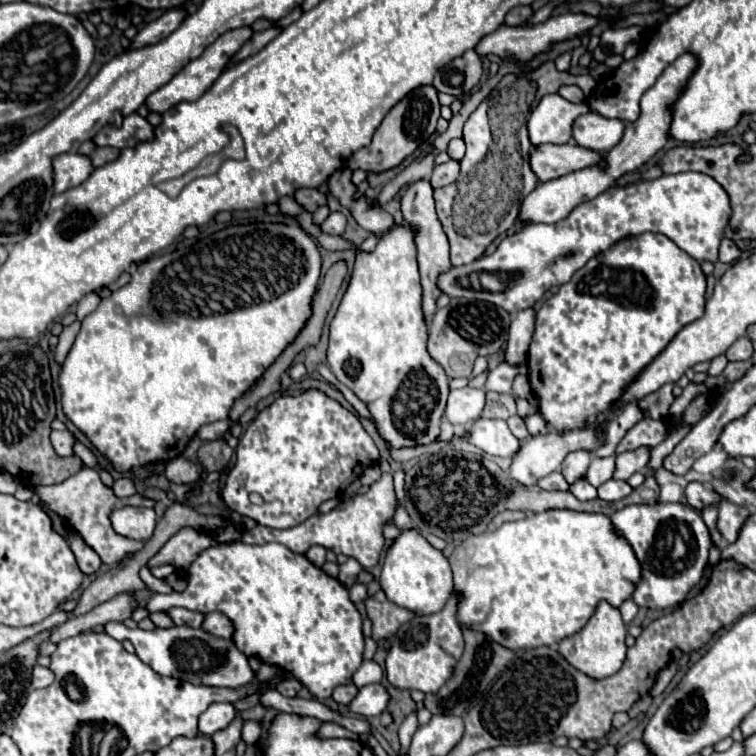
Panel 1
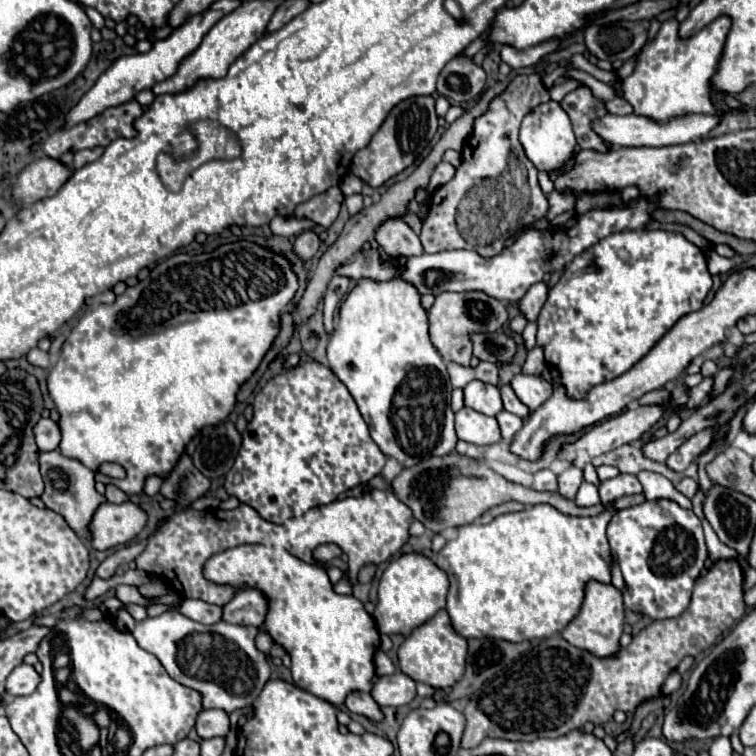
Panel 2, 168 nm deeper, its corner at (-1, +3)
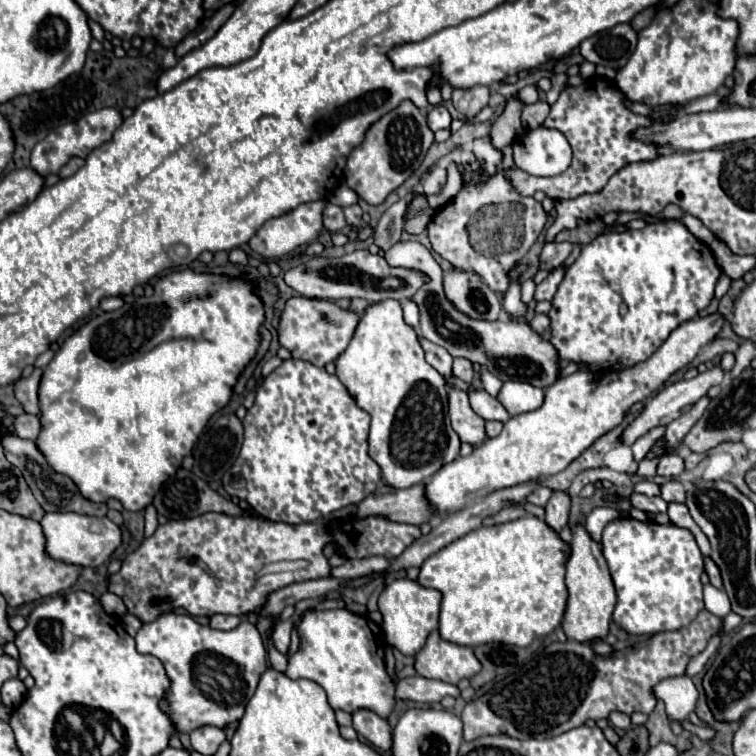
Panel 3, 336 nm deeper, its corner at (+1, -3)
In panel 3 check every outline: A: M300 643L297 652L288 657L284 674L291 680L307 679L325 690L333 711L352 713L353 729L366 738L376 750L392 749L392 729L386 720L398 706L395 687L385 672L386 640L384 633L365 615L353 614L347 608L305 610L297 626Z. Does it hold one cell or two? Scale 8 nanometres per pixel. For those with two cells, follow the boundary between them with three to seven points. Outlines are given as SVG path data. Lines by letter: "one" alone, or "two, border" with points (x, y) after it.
A: two, border (352, 713), (357, 708), (367, 708), (386, 718)

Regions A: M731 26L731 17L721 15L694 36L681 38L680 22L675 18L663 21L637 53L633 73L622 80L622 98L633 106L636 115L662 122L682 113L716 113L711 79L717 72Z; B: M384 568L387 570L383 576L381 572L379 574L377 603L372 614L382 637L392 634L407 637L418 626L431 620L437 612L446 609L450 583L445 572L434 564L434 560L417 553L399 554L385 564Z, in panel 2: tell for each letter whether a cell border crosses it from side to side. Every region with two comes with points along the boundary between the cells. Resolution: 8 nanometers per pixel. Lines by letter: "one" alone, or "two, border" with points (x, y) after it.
A: one
B: one

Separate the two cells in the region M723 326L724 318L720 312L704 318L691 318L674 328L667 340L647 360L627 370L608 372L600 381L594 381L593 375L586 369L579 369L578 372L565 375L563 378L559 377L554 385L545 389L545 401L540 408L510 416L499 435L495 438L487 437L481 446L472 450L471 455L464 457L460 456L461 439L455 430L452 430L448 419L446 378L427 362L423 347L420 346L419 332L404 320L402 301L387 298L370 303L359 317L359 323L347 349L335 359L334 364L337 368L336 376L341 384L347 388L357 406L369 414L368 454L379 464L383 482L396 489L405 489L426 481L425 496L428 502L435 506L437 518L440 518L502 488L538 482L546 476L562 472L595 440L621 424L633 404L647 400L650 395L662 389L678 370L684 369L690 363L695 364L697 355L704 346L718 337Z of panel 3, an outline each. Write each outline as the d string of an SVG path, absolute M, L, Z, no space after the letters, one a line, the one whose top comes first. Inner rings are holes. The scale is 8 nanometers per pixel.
M387 298L370 303L359 317L347 349L335 359L336 376L357 406L370 417L368 454L379 464L383 482L396 489L410 488L460 457L461 439L448 419L448 384L425 358L419 332L404 320L402 301Z
M720 312L709 314L704 318L695 317L682 322L671 331L667 340L653 352L647 360L639 362L619 372L608 372L603 375L600 381L594 381L594 377L589 370L579 369L571 375L558 378L554 385L548 386L544 391L543 405L537 410L524 414L510 416L504 423L502 432L495 438L485 439L481 446L475 447L471 455L460 456L454 462L442 466L432 478L426 481L424 487L425 496L436 508L437 518L446 517L452 511L457 511L466 507L476 499L492 494L502 488L515 486L526 482L536 481L562 472L571 461L584 452L595 440L598 440L606 432L610 432L617 425L621 424L627 415L628 410L636 404L647 400L650 395L662 389L667 380L678 370L684 369L690 363L695 364L695 359L700 351L709 344L715 337L718 337L724 326L724 318Z

